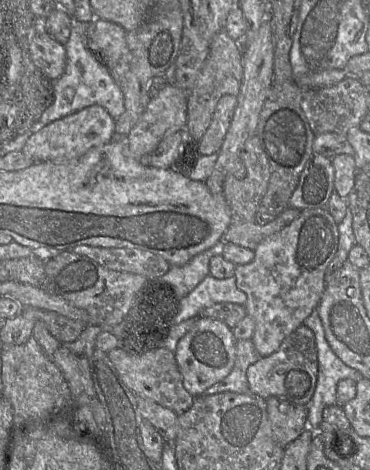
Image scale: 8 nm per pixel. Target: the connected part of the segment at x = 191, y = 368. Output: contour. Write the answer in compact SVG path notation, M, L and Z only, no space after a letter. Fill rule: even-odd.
M198 316L192 328L178 341L174 356L186 391L194 398L201 396L215 383L224 379L235 361L236 339L224 322Z

